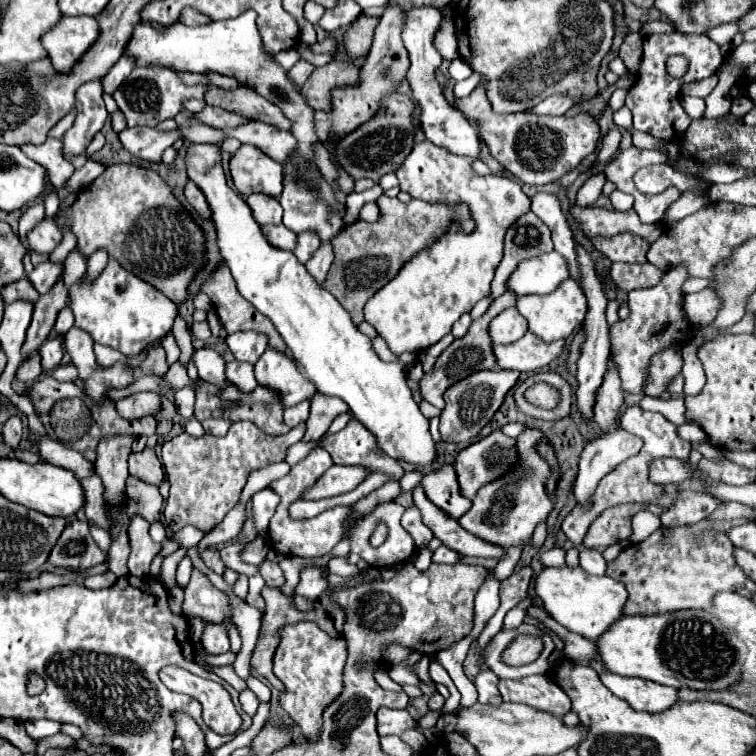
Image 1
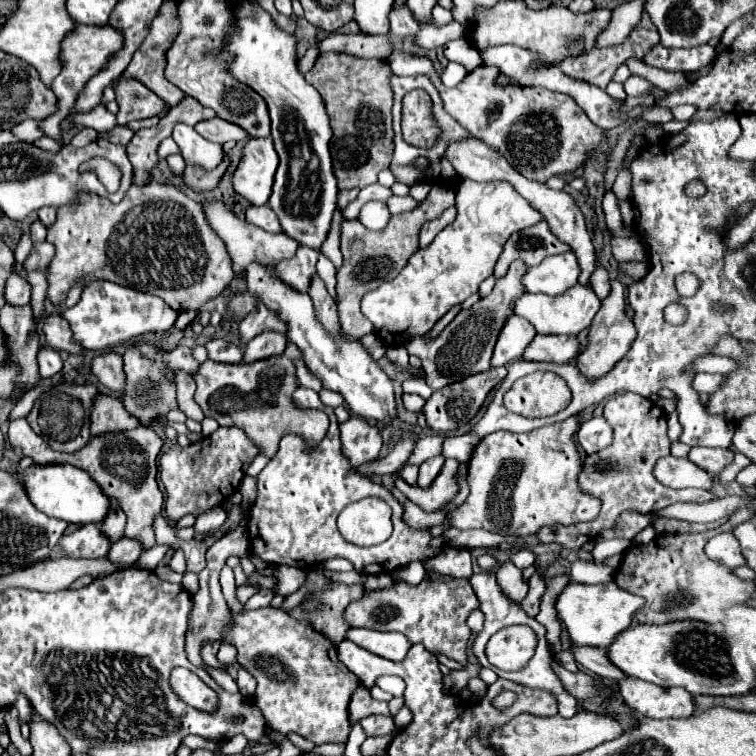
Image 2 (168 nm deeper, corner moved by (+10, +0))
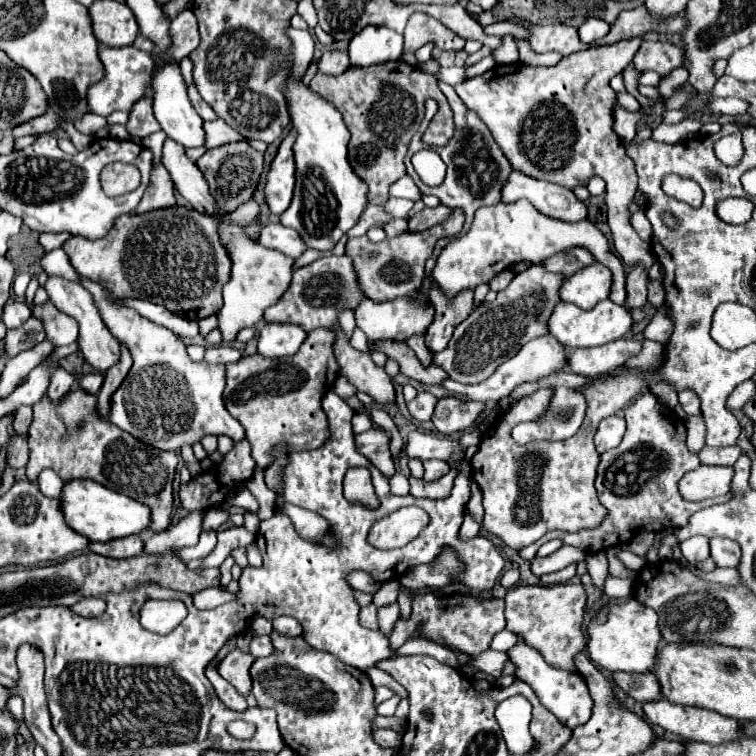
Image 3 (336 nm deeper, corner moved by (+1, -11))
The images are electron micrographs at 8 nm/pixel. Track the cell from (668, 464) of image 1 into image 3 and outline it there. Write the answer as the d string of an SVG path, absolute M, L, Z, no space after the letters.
M701 465L679 481L679 493L687 501L703 501L711 497L721 497L731 491L733 467L707 467Z

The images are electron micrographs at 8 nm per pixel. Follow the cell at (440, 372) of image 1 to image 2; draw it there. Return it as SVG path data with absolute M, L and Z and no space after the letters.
M522 260L512 262L506 276L496 280L494 290L486 296L480 298L472 308L462 310L436 338L424 338L424 336L414 336L414 340L408 340L404 348L408 354L416 354L422 358L422 366L426 370L426 384L432 390L442 390L444 386L458 382L460 378L466 378L470 374L478 374L490 368L490 358L494 344L498 340L498 332L502 330L502 324L506 324L506 316L514 314L514 300L522 296L526 290L522 288L522 276L528 270Z

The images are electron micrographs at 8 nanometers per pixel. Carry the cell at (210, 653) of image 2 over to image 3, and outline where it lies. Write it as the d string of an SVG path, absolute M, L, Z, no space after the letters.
M231 651L227 653L221 663L219 663L219 673L221 677L225 677L231 685L235 685L235 689L243 695L247 695L251 691L251 677L249 677L249 667L255 661L255 657L251 657L249 653L243 651Z

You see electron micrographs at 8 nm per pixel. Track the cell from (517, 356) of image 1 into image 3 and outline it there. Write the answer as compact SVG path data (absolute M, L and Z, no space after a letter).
M619 339L615 343L591 347L591 349L573 349L567 353L567 365L573 373L579 375L599 375L623 365L631 355L639 351L641 341Z

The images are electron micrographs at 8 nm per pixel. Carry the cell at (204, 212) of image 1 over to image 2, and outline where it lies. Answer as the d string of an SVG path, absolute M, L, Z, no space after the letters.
M224 152L224 158L222 158L222 164L218 168L214 168L214 172L202 172L202 168L186 168L184 176L186 176L186 184L194 190L200 190L200 192L210 192L218 186L218 182L222 180L226 168L230 166L230 158L228 154Z

